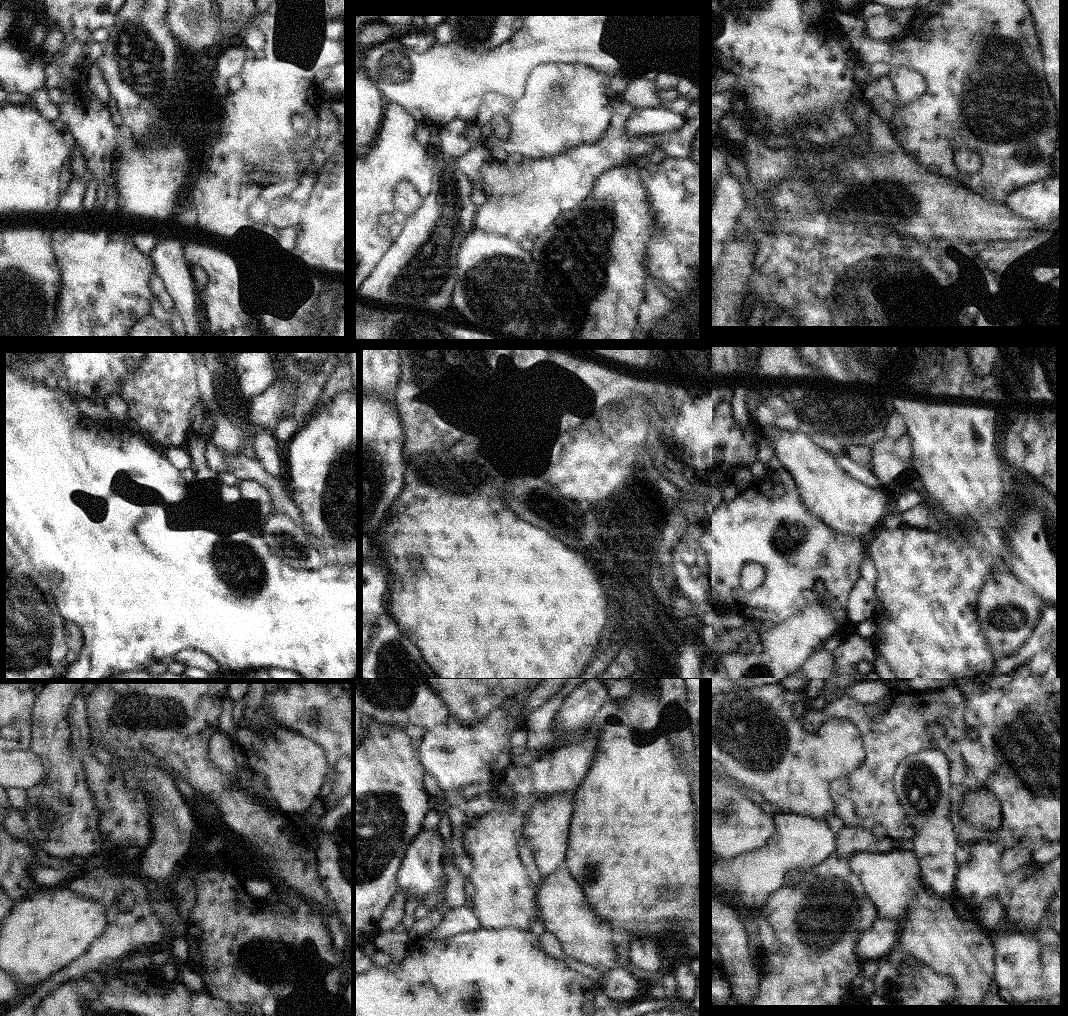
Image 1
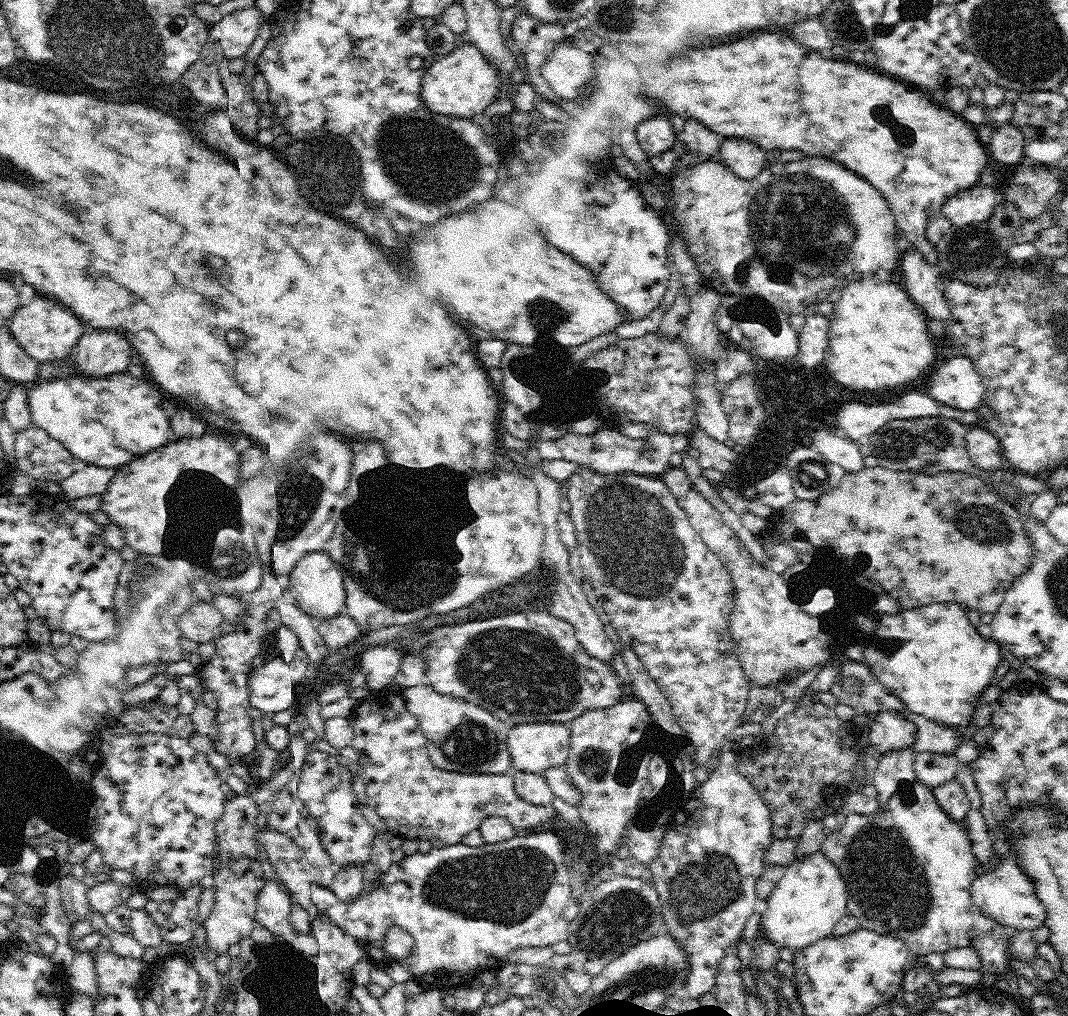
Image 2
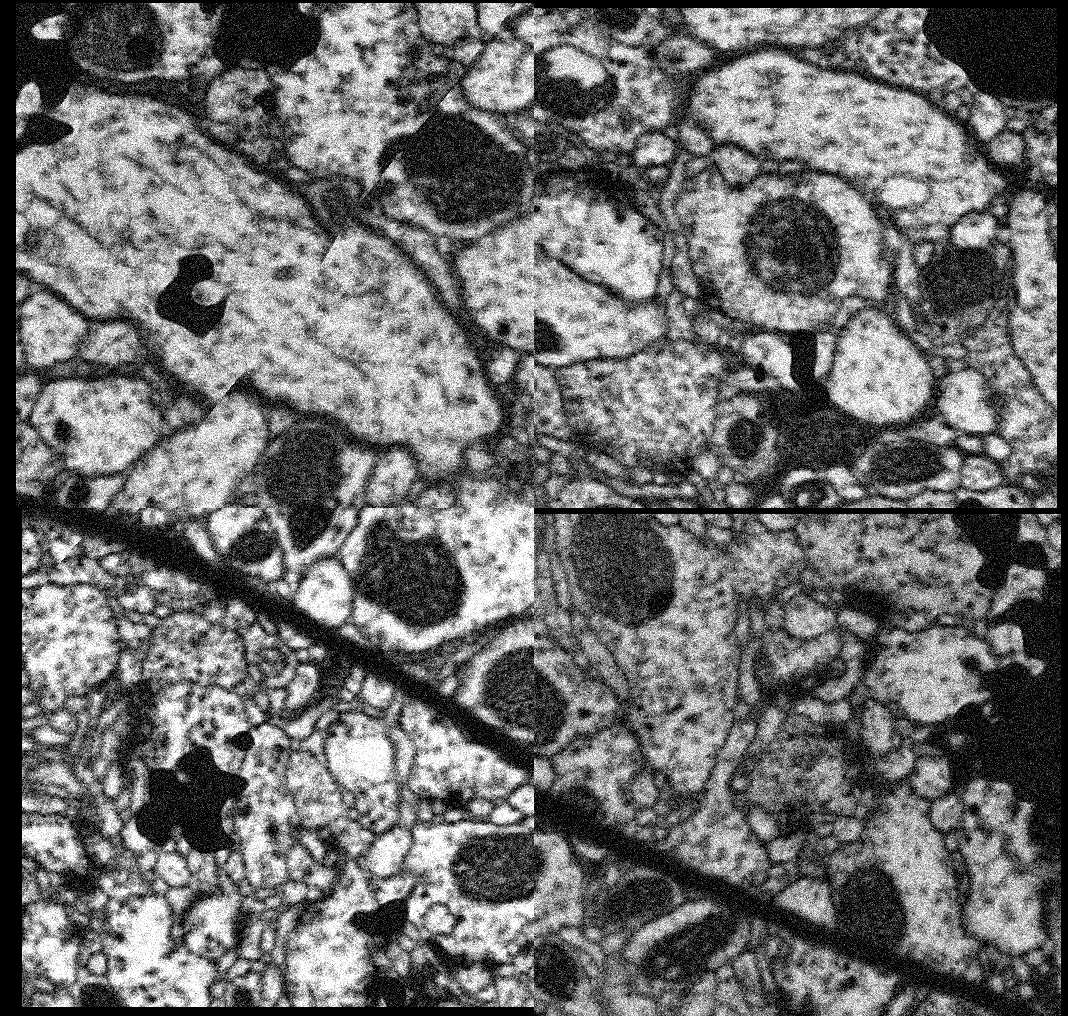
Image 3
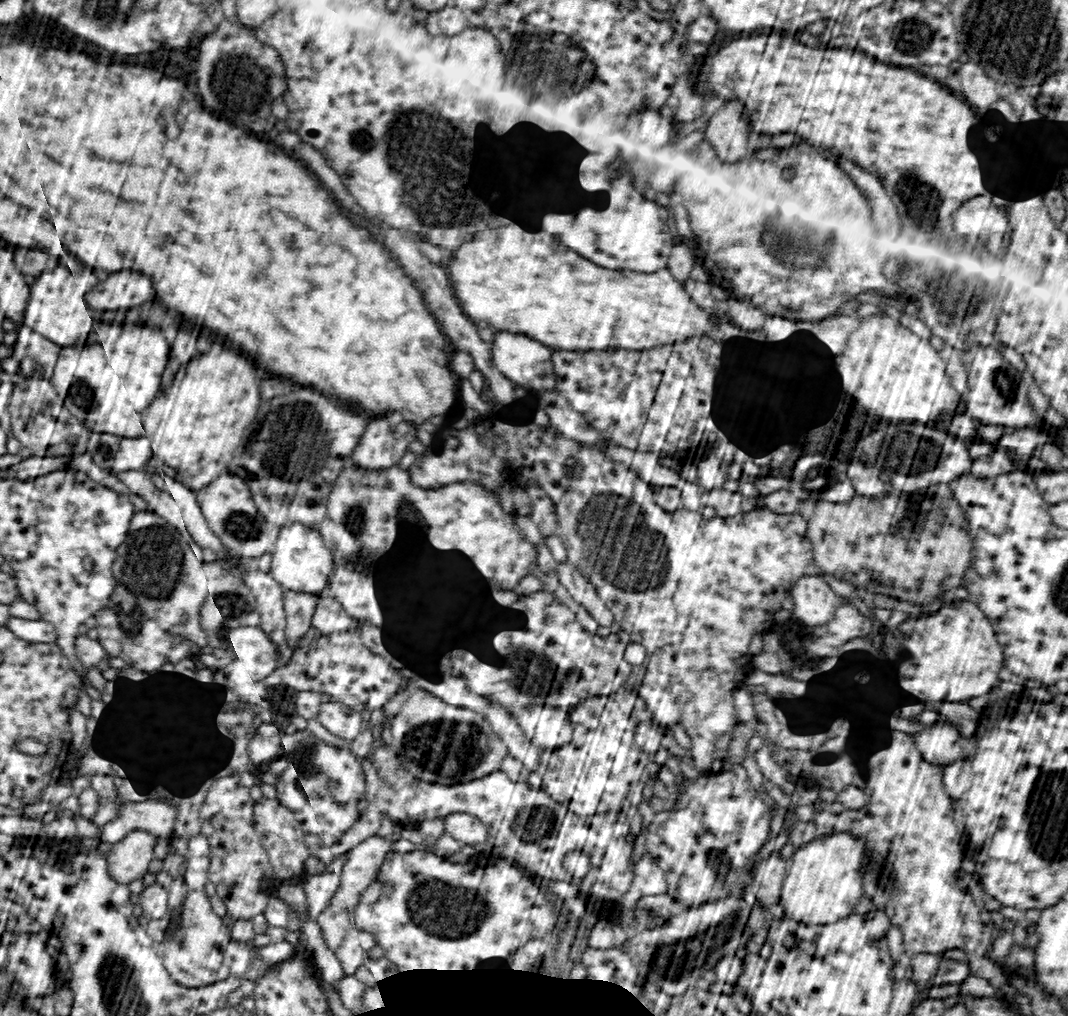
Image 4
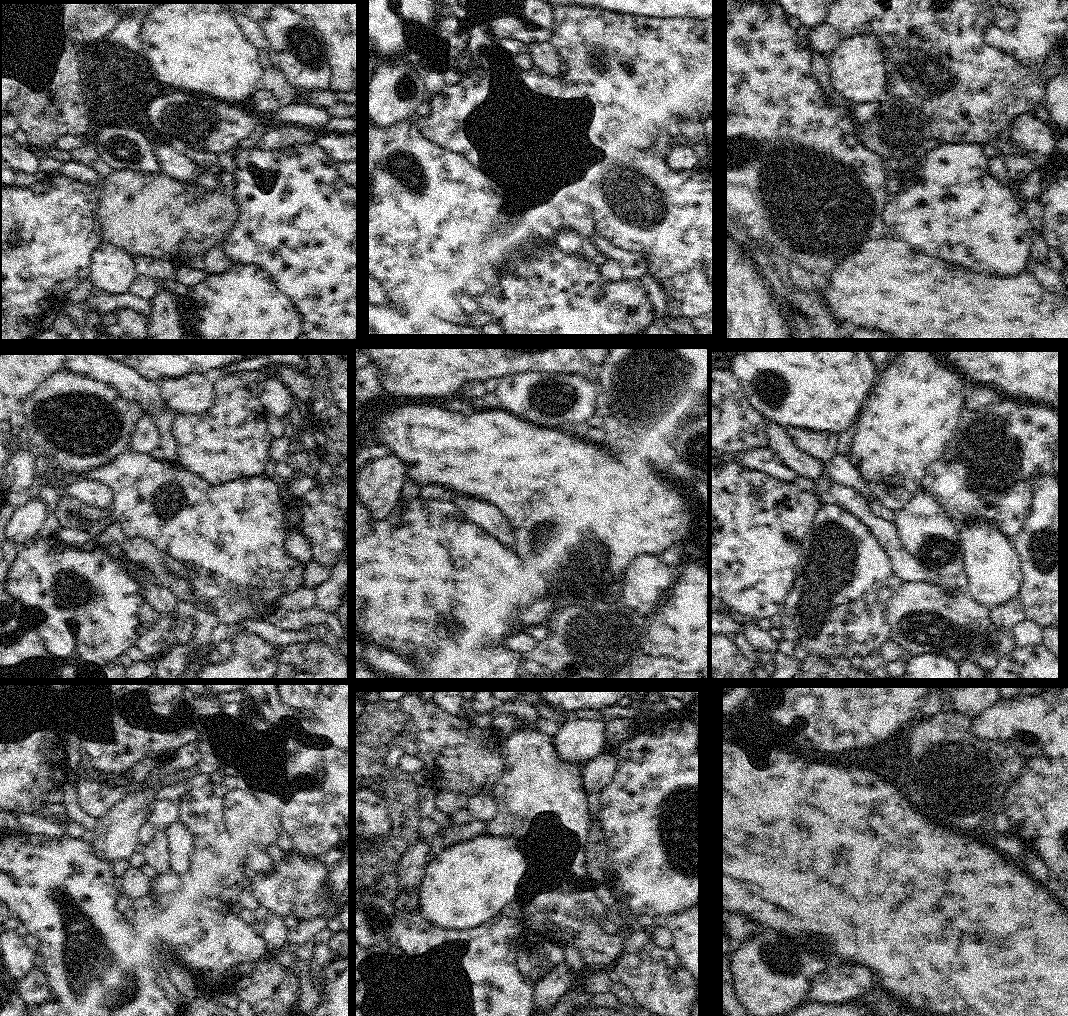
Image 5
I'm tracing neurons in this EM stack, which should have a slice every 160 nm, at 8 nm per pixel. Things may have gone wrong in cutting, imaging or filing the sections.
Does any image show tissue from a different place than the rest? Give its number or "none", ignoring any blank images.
1

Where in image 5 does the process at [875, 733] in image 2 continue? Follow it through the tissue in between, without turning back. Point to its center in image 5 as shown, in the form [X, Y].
[165, 329]

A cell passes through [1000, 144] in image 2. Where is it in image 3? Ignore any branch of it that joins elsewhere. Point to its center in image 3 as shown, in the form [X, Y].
[1008, 148]

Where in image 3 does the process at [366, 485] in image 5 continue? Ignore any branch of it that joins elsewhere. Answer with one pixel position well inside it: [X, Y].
[739, 166]

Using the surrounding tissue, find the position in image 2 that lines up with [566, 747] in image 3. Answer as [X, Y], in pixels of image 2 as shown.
[580, 704]

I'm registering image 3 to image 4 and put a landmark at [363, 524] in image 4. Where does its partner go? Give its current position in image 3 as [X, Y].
[383, 529]

